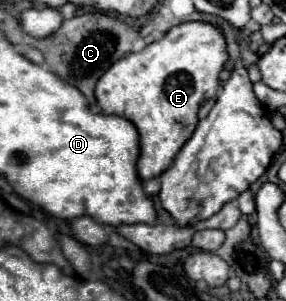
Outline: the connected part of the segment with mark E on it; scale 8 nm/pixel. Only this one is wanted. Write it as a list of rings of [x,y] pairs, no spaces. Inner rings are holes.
[[[185,22],[171,28],[163,40],[149,44],[145,50],[137,54],[127,54],[117,60],[97,82],[95,98],[101,108],[101,114],[117,114],[135,124],[139,132],[139,160],[137,174],[139,178],[151,180],[165,172],[175,160],[181,146],[191,138],[199,118],[197,112],[203,102],[211,100],[219,90],[219,72],[227,62],[225,38],[223,32],[207,22]]]

